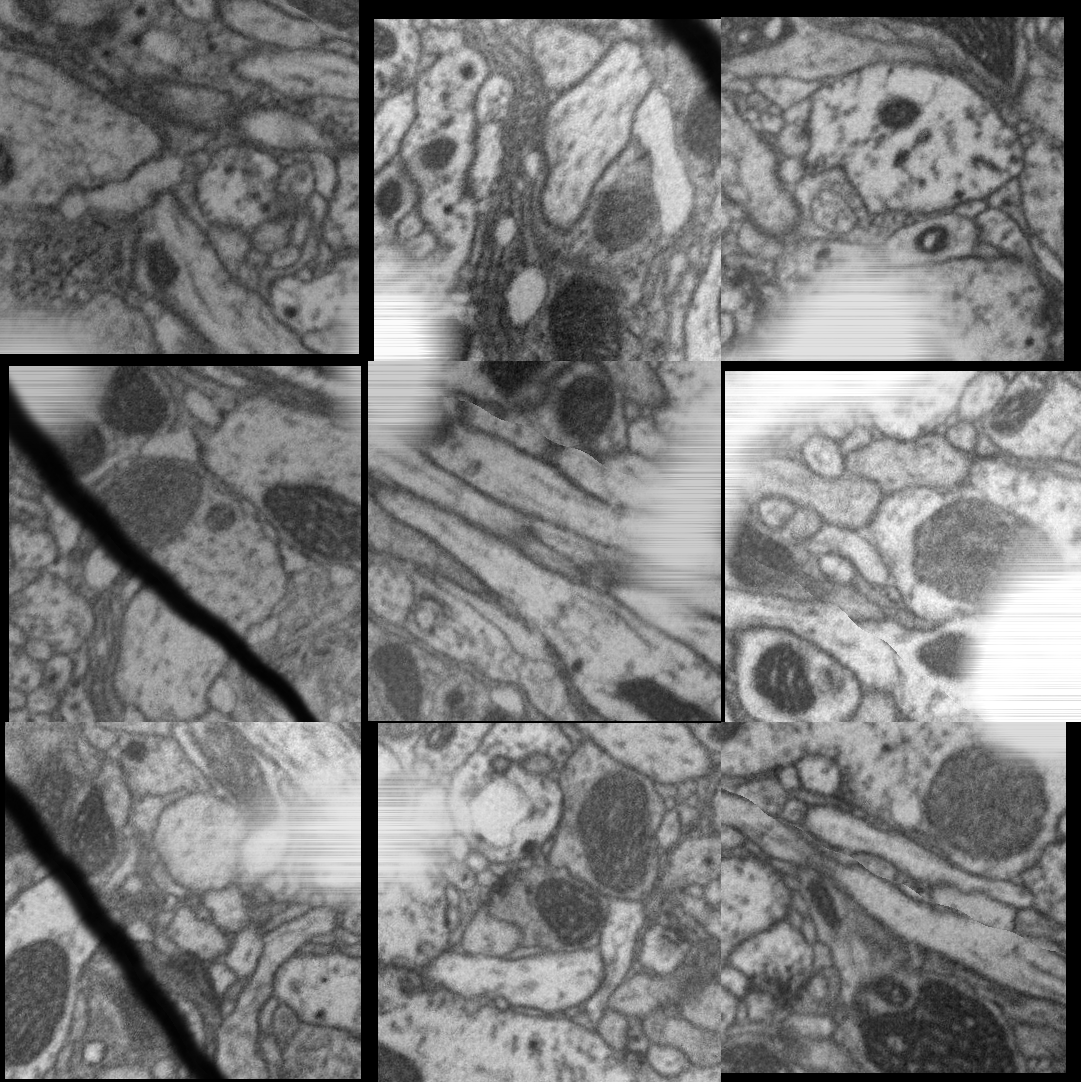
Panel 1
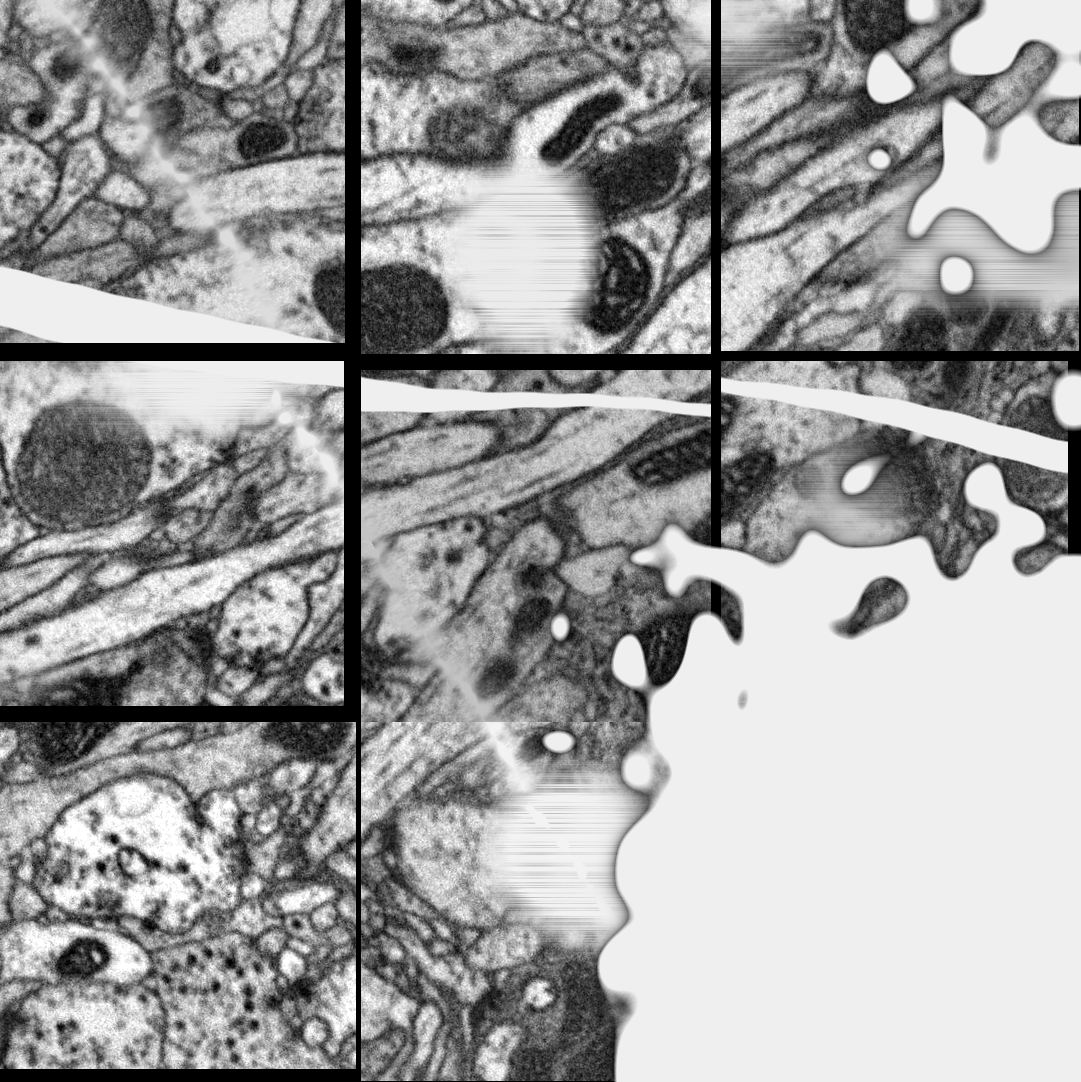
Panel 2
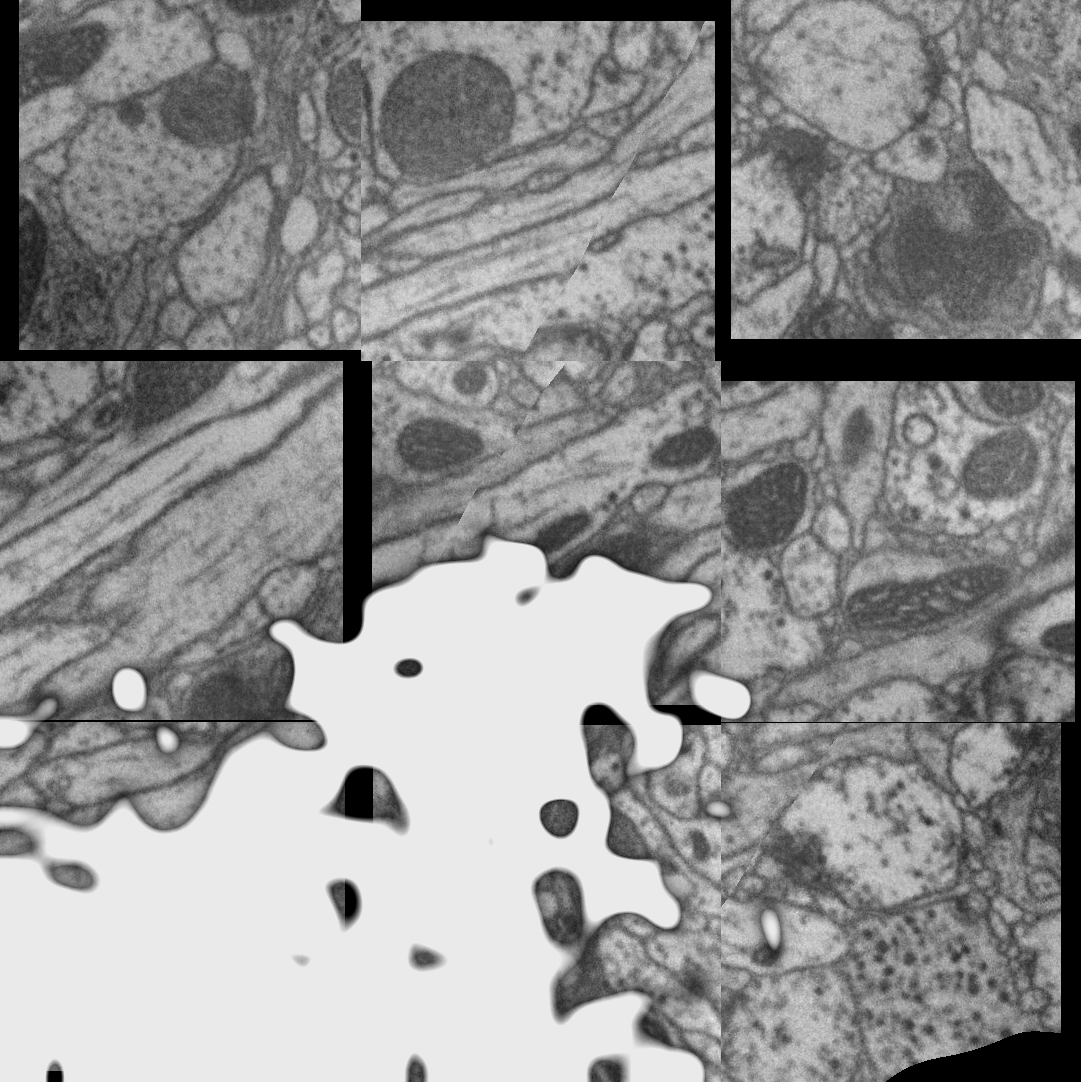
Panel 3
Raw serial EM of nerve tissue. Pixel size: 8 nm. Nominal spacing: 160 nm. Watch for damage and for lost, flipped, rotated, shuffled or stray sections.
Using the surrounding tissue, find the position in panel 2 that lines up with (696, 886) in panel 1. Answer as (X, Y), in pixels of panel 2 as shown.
(50, 126)

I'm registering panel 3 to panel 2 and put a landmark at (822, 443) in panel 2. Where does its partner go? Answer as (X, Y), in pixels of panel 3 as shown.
(148, 77)

